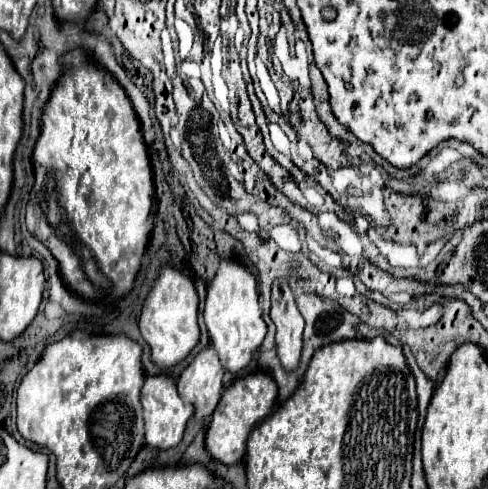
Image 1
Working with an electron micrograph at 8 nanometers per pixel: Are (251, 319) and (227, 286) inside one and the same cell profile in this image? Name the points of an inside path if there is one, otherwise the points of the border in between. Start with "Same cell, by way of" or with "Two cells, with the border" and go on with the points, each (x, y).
Same cell, by way of (234, 305)

